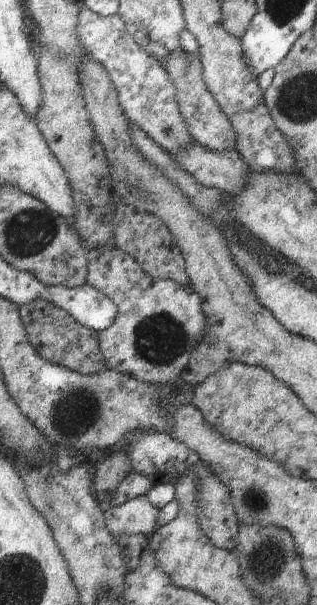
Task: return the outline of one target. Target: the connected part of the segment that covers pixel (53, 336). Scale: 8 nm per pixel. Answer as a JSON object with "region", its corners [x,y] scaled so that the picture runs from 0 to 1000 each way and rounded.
{"region":[[[114,496],[60,506],[60,522],[95,567],[145,597],[265,620],[290,620],[334,608],[309,574],[312,550],[240,531],[211,514],[177,507],[167,501]]]}

